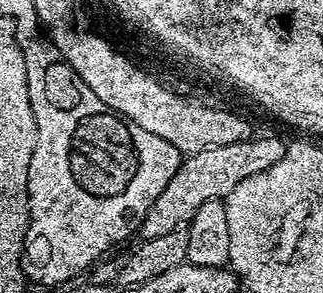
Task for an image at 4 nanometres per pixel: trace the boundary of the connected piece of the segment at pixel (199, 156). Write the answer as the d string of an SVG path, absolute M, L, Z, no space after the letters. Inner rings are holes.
M249 137L246 142L227 144L219 148L207 148L203 152L195 152L188 155L182 161L181 166L171 176L171 181L145 213L139 227L142 239L164 236L182 229L195 216L199 204L205 204L207 200L228 198L230 192L247 178L267 168L278 165L281 158L287 154L287 146L284 146L277 138Z

